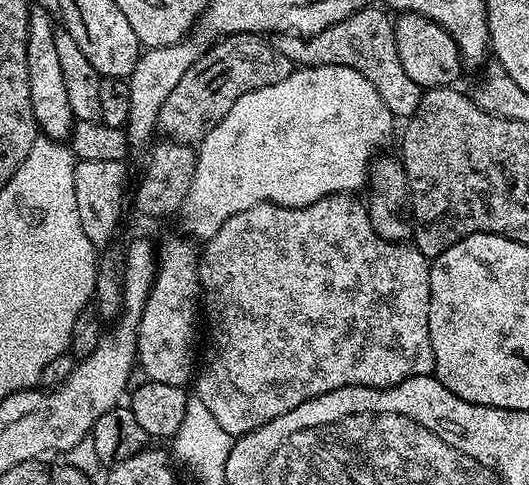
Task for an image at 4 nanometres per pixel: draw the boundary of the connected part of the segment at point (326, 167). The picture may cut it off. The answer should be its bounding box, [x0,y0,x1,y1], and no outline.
[178,66,394,242]

